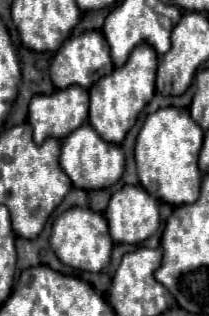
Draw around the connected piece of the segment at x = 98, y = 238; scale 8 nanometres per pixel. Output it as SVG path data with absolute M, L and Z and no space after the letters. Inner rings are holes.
M74 206L66 212L62 212L54 224L52 224L52 234L50 234L50 248L56 252L56 256L78 270L88 270L88 272L100 272L104 266L110 262L110 252L112 252L114 242L110 240L108 234L108 224L106 218L100 212L94 212L90 208L80 208Z

